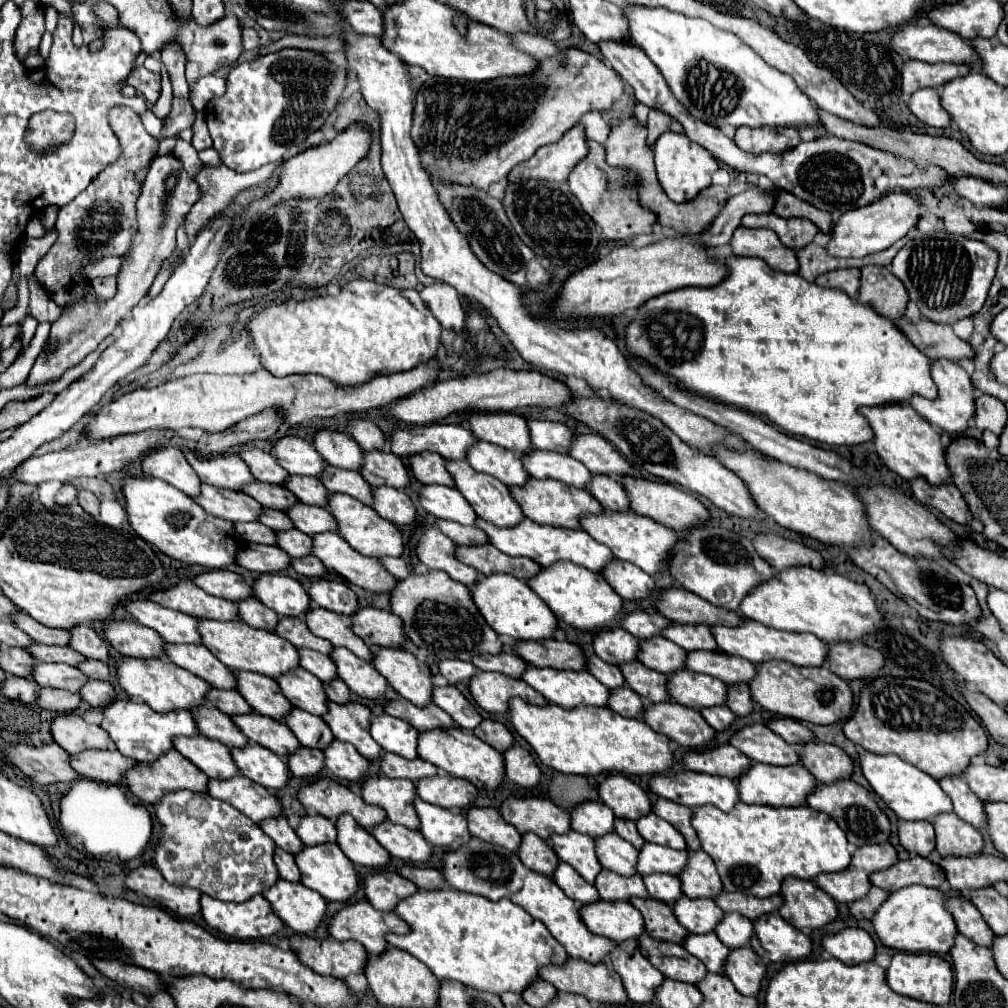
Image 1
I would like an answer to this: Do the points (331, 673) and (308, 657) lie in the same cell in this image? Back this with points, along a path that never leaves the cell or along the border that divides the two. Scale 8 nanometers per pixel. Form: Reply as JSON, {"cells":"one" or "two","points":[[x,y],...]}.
{"cells":"one","points":[[313,666]]}

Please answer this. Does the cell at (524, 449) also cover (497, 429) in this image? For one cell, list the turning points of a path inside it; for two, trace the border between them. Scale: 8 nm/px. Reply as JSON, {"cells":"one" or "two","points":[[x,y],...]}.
{"cells":"one","points":[[507,432]]}

